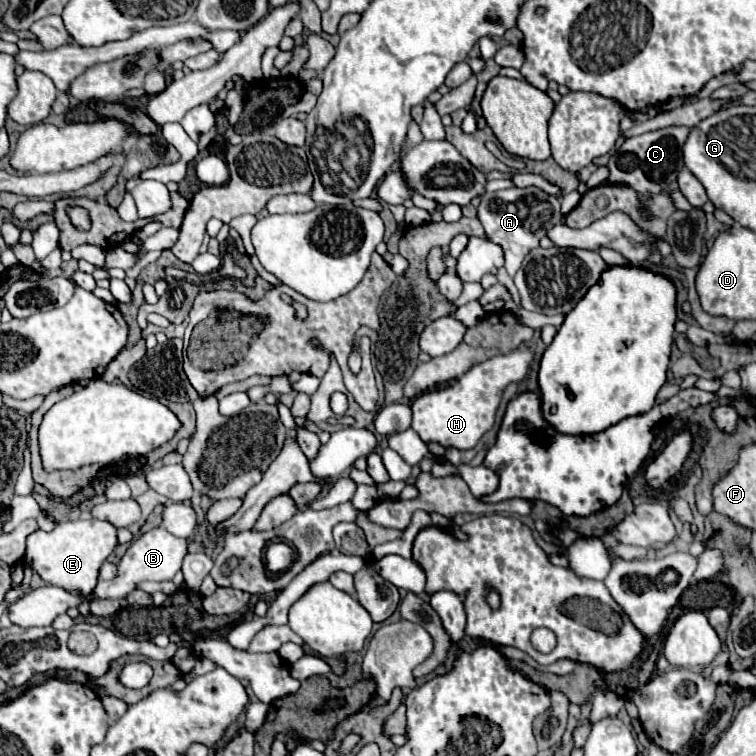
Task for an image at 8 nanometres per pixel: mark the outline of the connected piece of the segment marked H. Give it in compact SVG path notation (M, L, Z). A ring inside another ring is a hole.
M527 347L515 349L507 355L497 355L489 361L483 361L469 369L461 379L453 385L437 391L429 391L419 395L413 401L413 429L421 435L427 443L439 443L443 447L457 447L457 449L471 449L479 443L479 439L491 429L495 411L501 401L503 389L513 383L521 381L529 369L529 361L533 359L533 351Z

